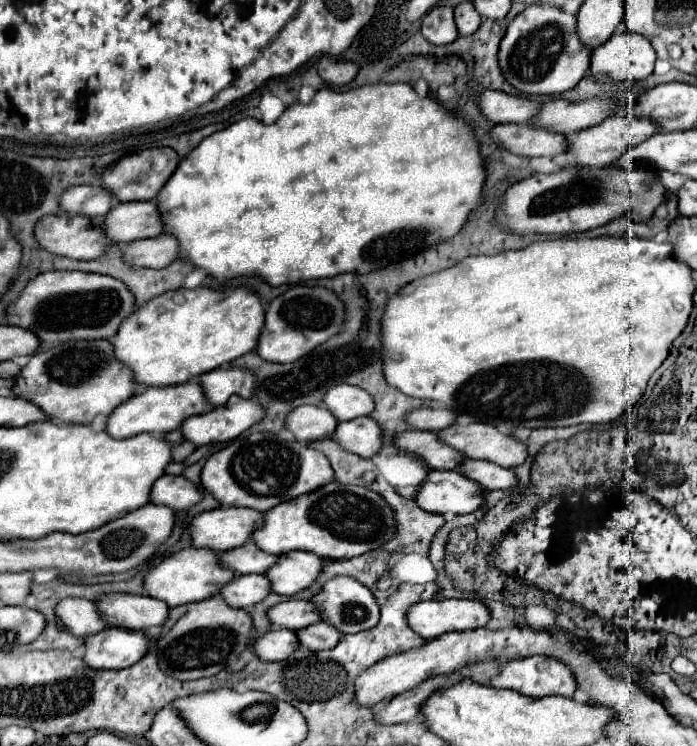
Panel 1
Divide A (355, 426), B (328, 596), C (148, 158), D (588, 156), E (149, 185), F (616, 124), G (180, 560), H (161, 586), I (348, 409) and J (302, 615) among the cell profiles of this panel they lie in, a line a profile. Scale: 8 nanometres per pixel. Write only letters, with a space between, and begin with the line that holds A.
A
B
C E
D F
G H
I
J

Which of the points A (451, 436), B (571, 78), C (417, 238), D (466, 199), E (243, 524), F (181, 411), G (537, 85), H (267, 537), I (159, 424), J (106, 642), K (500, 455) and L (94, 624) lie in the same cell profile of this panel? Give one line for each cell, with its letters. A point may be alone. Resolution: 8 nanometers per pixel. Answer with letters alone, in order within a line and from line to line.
A K
B G
C D
E
F I
H
J
L

